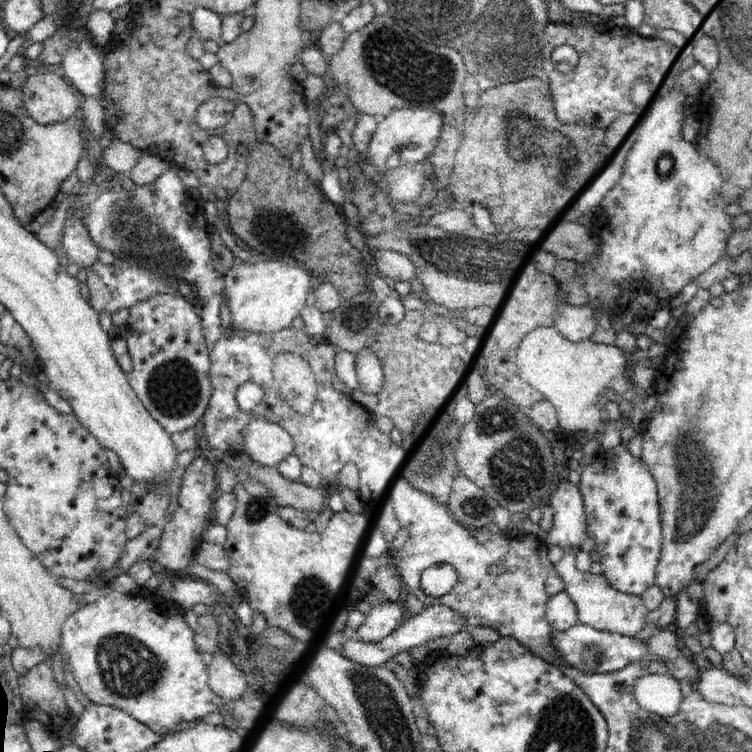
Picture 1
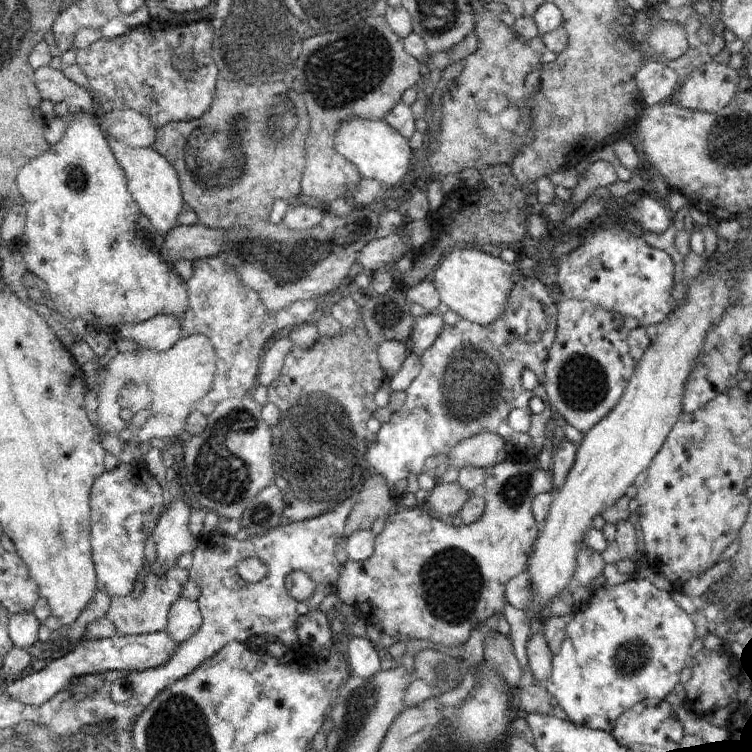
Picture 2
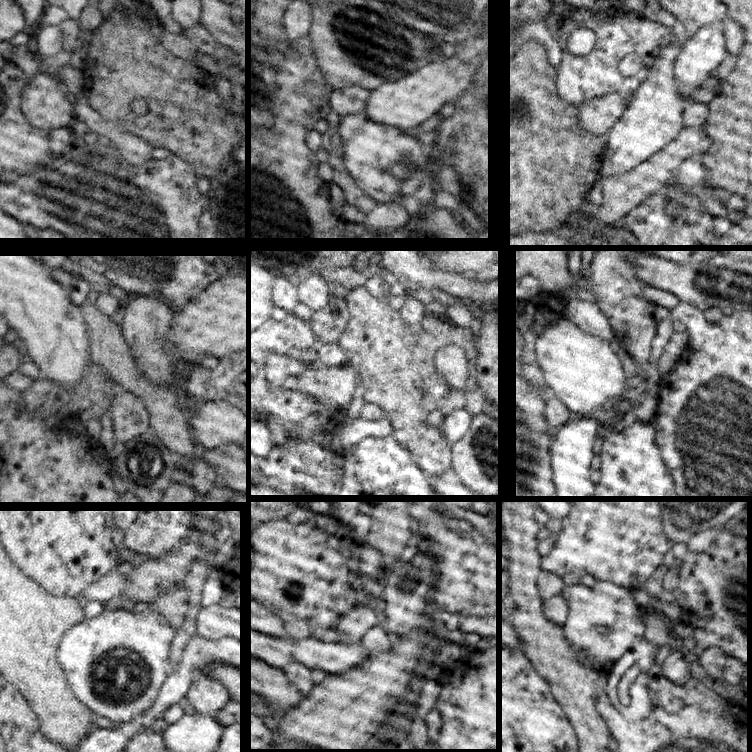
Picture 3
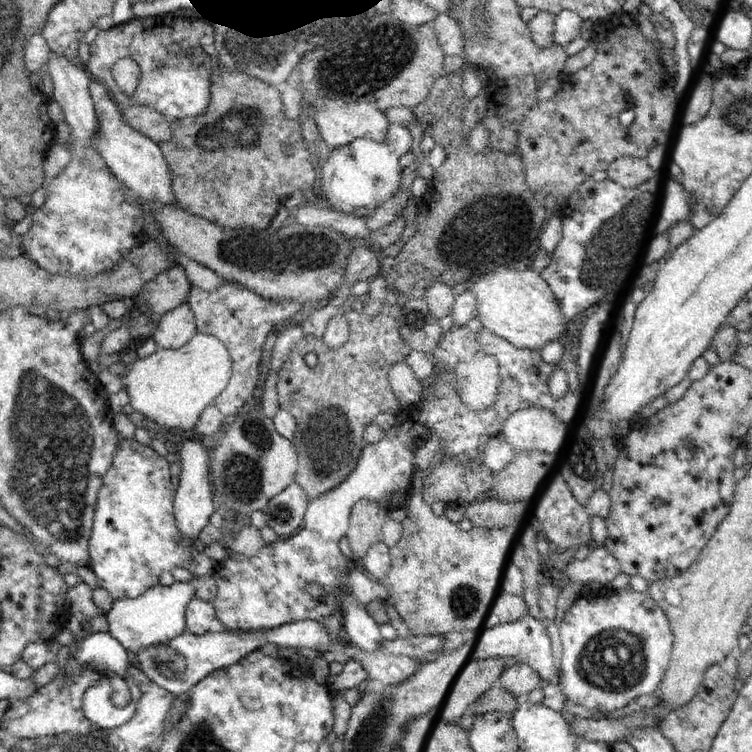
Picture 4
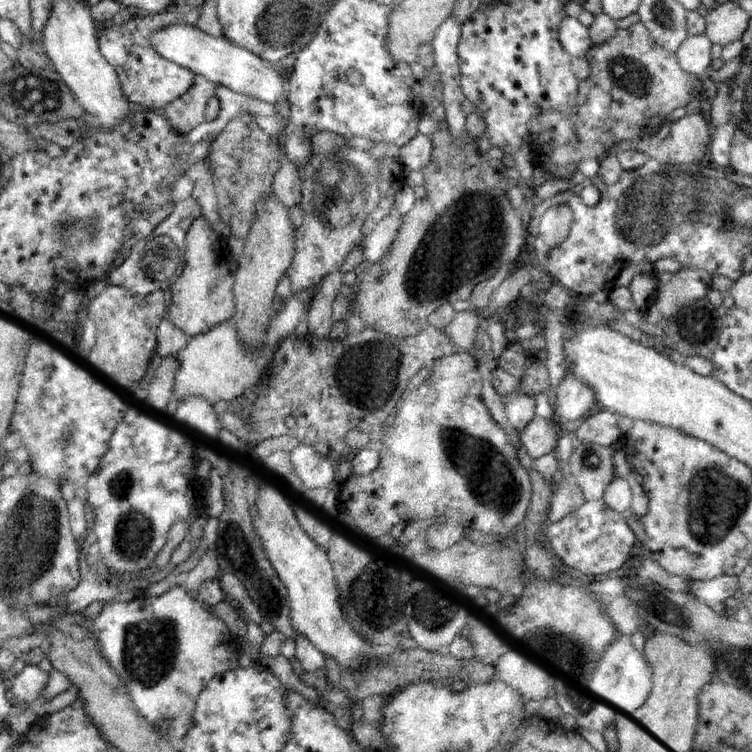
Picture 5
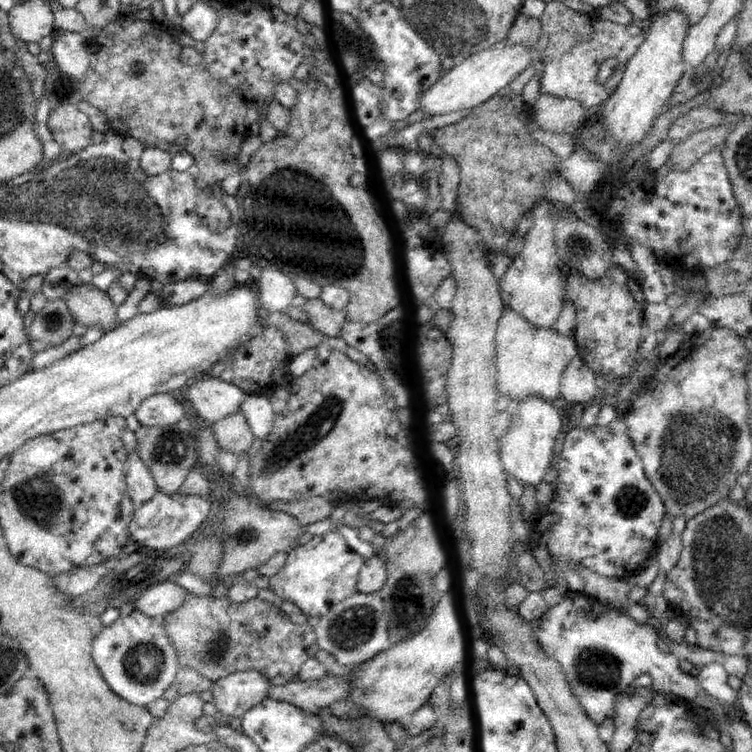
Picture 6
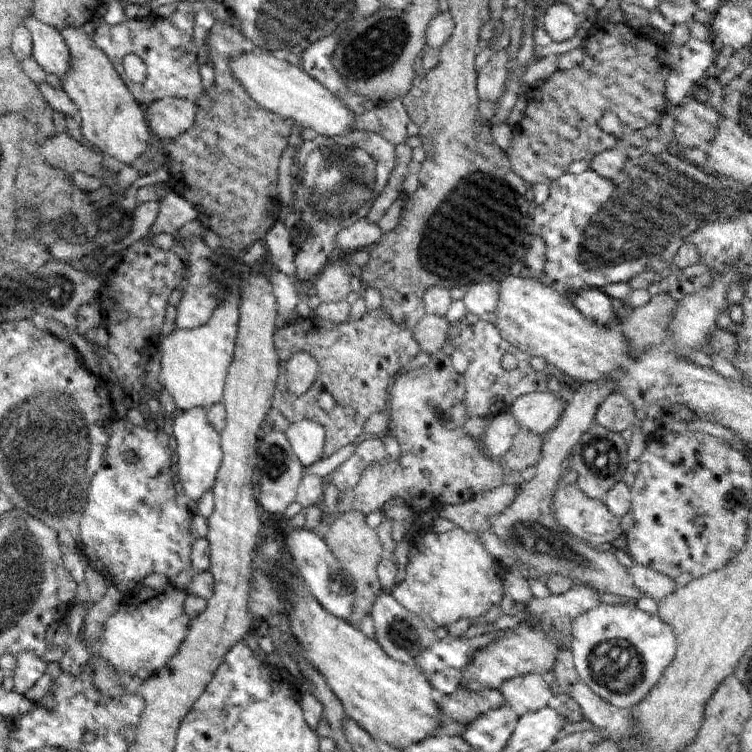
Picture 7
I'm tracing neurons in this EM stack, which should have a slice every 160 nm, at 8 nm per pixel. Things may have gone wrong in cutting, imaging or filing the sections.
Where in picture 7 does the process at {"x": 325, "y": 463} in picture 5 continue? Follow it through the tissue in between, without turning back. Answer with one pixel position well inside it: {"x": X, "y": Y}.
{"x": 307, "y": 439}

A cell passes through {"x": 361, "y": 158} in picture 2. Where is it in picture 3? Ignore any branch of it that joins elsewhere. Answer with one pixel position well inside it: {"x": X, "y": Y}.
{"x": 404, "y": 105}

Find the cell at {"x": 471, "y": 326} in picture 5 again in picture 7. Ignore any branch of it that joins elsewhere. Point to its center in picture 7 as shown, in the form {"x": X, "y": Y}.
{"x": 432, "y": 332}

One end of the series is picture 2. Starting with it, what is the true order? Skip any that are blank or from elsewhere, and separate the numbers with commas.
2, 1, 4, 3, 7, 6, 5

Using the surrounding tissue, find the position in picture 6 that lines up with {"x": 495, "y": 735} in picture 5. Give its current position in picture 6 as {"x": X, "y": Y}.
{"x": 276, "y": 749}

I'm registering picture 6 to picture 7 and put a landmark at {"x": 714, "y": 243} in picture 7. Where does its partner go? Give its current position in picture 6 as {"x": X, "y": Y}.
{"x": 42, "y": 242}

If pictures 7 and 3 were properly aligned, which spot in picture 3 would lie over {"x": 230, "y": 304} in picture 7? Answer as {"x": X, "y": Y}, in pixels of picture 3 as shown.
{"x": 535, "y": 298}

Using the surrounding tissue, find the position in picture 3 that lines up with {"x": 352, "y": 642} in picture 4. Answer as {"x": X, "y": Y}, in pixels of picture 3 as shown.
{"x": 408, "y": 632}

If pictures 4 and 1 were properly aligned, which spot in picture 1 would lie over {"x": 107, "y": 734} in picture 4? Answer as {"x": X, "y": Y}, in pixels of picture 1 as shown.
{"x": 649, "y": 729}

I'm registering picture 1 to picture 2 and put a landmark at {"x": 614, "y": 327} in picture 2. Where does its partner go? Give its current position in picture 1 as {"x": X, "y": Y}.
{"x": 141, "y": 330}

